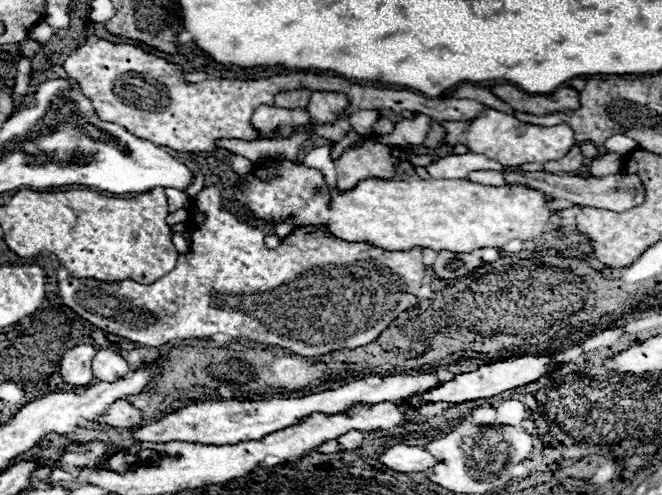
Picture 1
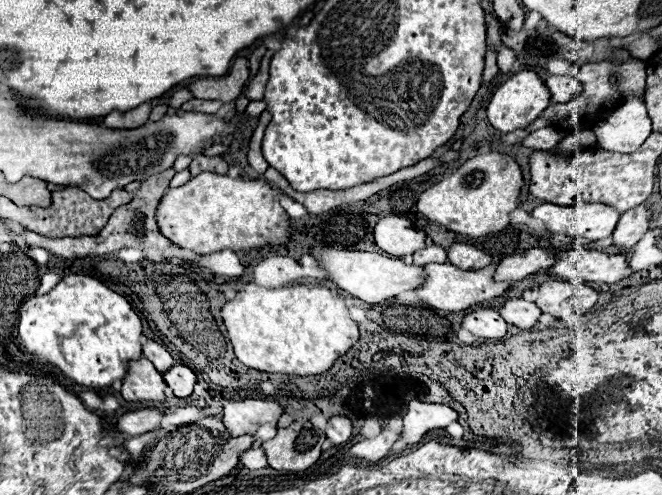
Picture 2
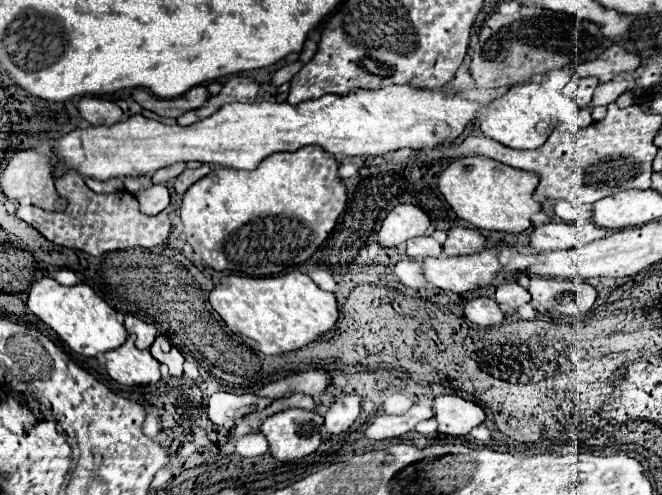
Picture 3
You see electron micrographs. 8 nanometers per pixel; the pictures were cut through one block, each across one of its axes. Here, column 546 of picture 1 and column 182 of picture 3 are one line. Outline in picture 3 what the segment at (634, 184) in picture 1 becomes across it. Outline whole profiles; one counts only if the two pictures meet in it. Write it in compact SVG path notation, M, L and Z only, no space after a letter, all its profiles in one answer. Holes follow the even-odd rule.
M204 164L202 168L196 168L196 170L184 170L184 172L174 180L174 190L176 190L178 194L184 194L194 182L198 182L200 178L204 178L208 172L210 172L210 166L208 166L208 164Z

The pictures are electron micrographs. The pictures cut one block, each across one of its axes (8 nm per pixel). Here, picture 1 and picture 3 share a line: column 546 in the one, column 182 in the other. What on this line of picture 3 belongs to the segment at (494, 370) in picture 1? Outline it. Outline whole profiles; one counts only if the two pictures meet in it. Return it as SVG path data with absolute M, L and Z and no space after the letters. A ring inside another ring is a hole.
M158 336L156 342L150 346L152 356L160 362L166 364L172 376L182 376L182 364L184 364L184 356L170 344L170 340L166 336Z

